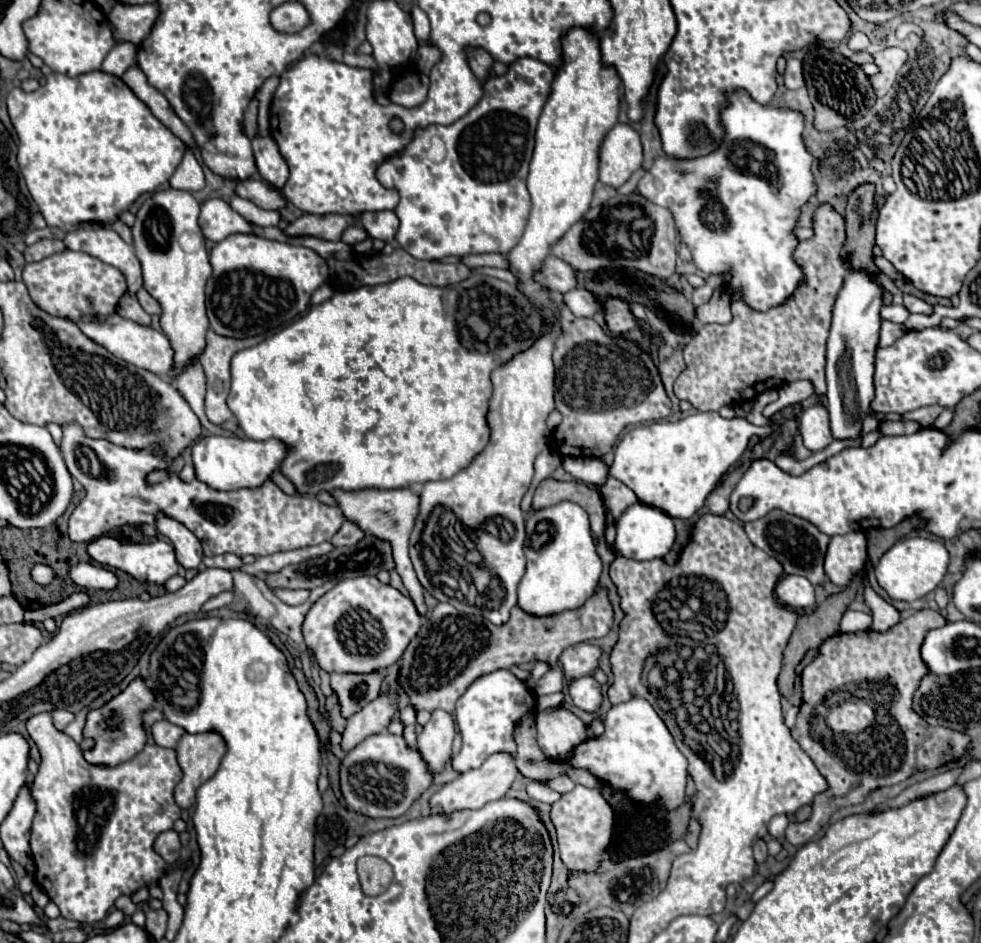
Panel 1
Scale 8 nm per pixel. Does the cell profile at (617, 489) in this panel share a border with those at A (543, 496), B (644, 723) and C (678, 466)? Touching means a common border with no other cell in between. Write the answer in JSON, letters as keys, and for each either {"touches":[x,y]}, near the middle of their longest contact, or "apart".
{"A":{"touches":[603,500]},"B":"apart","C":{"touches":[626,486]}}

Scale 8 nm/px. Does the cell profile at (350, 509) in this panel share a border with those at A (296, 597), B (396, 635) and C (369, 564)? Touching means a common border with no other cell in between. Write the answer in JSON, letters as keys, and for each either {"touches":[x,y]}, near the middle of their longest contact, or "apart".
{"A":"apart","B":{"touches":[415,605]},"C":{"touches":[388,544]}}

